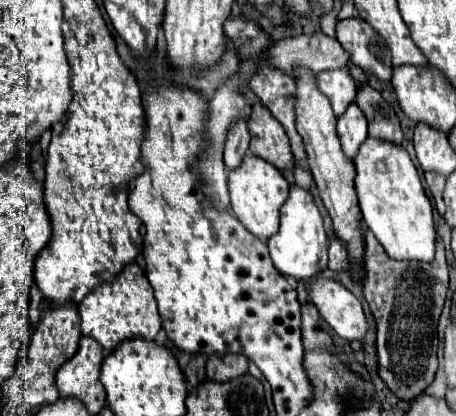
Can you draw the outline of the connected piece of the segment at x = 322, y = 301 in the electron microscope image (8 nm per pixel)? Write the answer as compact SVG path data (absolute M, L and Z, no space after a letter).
M317 276L309 286L309 296L323 320L345 340L363 340L367 320L361 302L337 280Z

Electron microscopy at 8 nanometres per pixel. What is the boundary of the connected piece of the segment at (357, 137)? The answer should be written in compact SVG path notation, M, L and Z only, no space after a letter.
M351 104L339 118L337 118L337 134L341 140L341 146L349 158L353 158L359 150L359 146L367 138L367 118L363 118L363 112L357 104Z

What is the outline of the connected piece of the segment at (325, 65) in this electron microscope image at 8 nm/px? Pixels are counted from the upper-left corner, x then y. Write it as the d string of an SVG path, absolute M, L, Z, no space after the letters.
M313 32L277 40L275 46L271 48L269 60L277 68L293 76L295 64L307 66L315 74L319 74L323 70L343 68L351 60L351 56L347 54L347 50L343 50L343 46L335 38L323 32Z

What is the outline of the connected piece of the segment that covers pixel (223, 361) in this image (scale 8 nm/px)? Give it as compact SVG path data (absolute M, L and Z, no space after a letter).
M227 354L227 358L211 358L207 362L207 378L215 382L227 382L245 372L247 372L247 358L243 358L243 354L237 358Z

